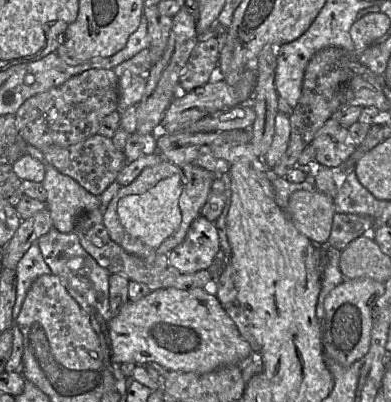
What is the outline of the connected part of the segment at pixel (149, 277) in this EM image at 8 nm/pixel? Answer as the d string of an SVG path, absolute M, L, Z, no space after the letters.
M101 208L89 210L79 215L75 221L73 232L78 236L84 250L109 273L120 274L129 281L144 283L151 291L169 287L182 290L210 288L214 283L214 277L210 269L203 269L194 273L181 273L169 263L166 254L157 253L153 263L146 263L141 258L126 252L110 238L104 225Z

